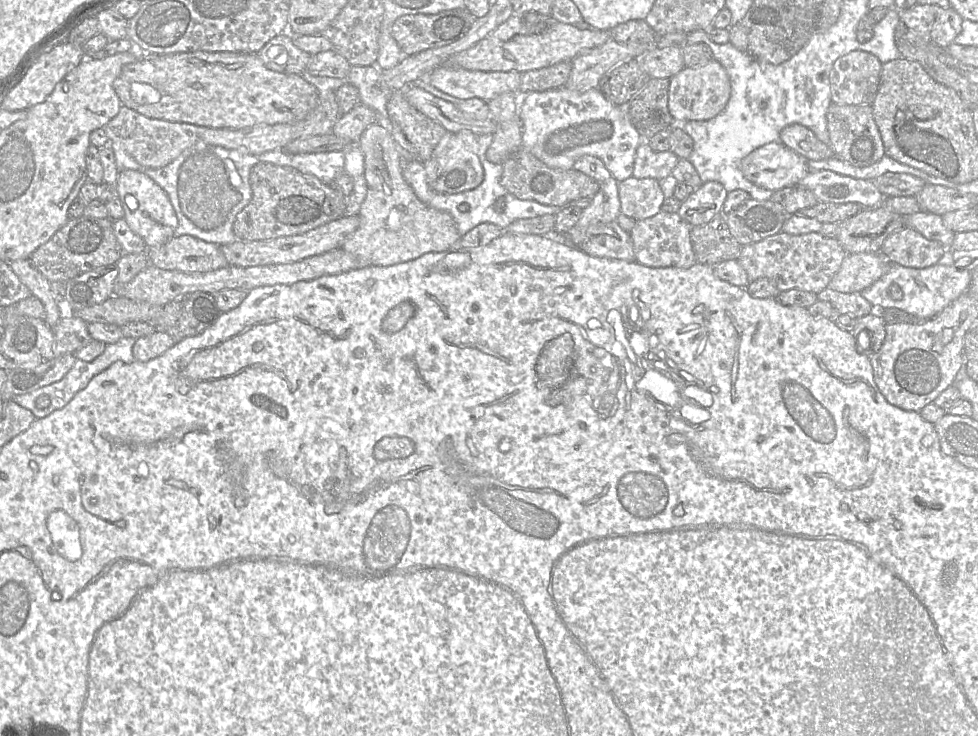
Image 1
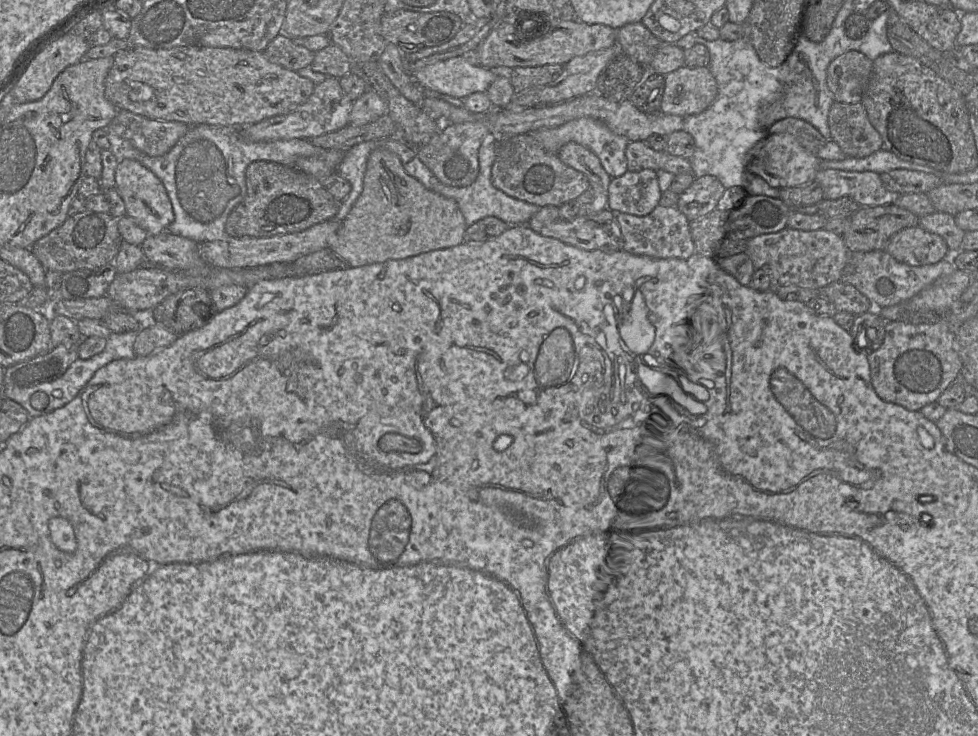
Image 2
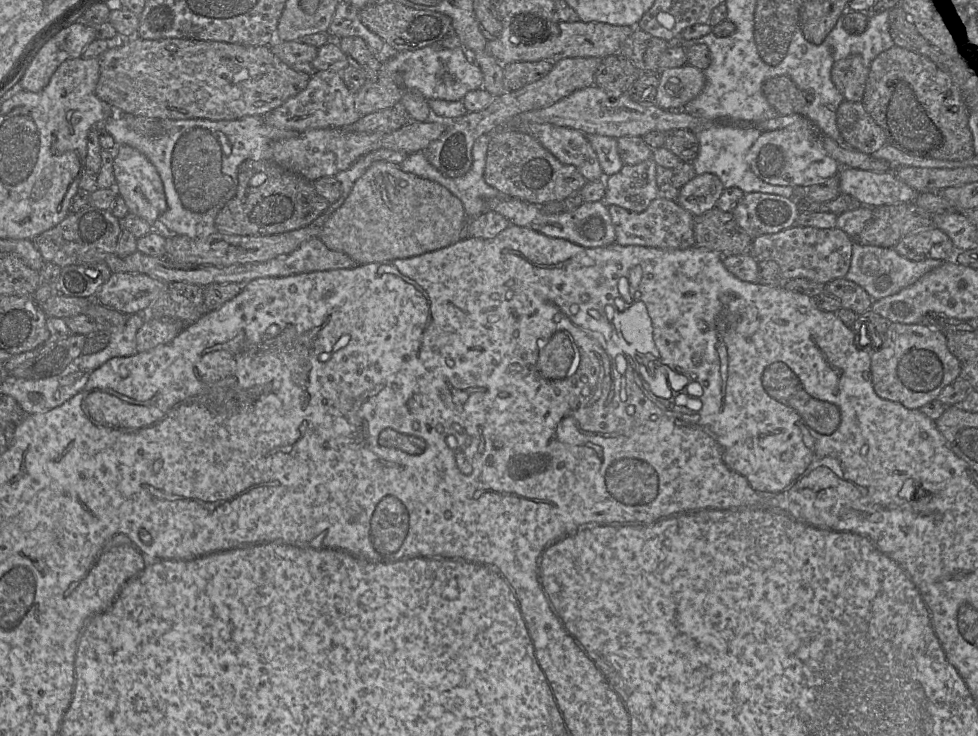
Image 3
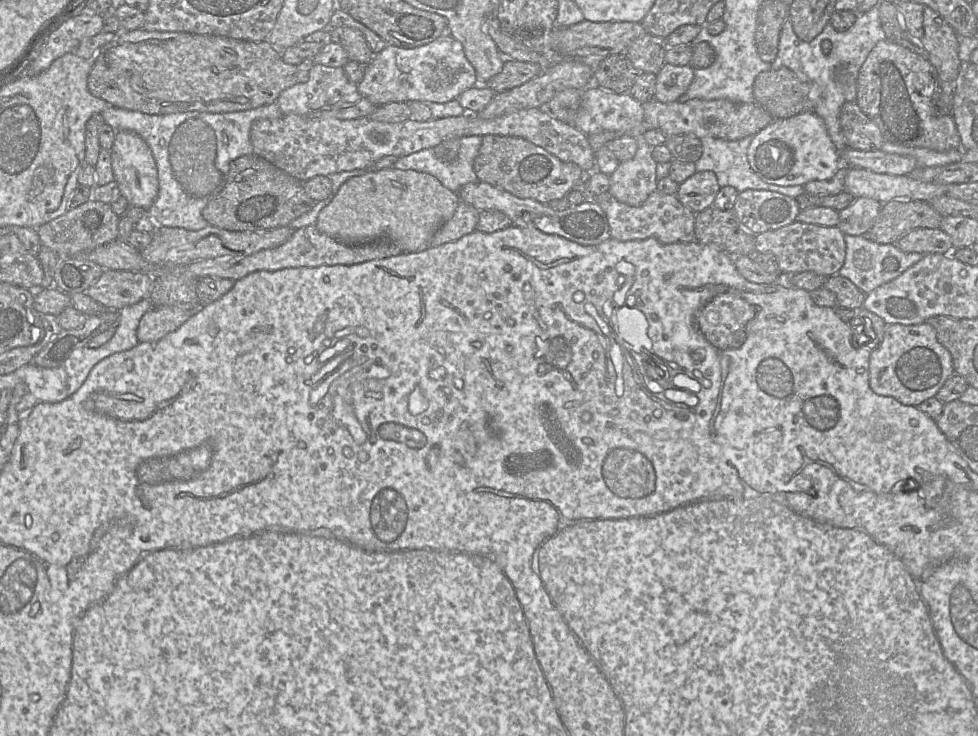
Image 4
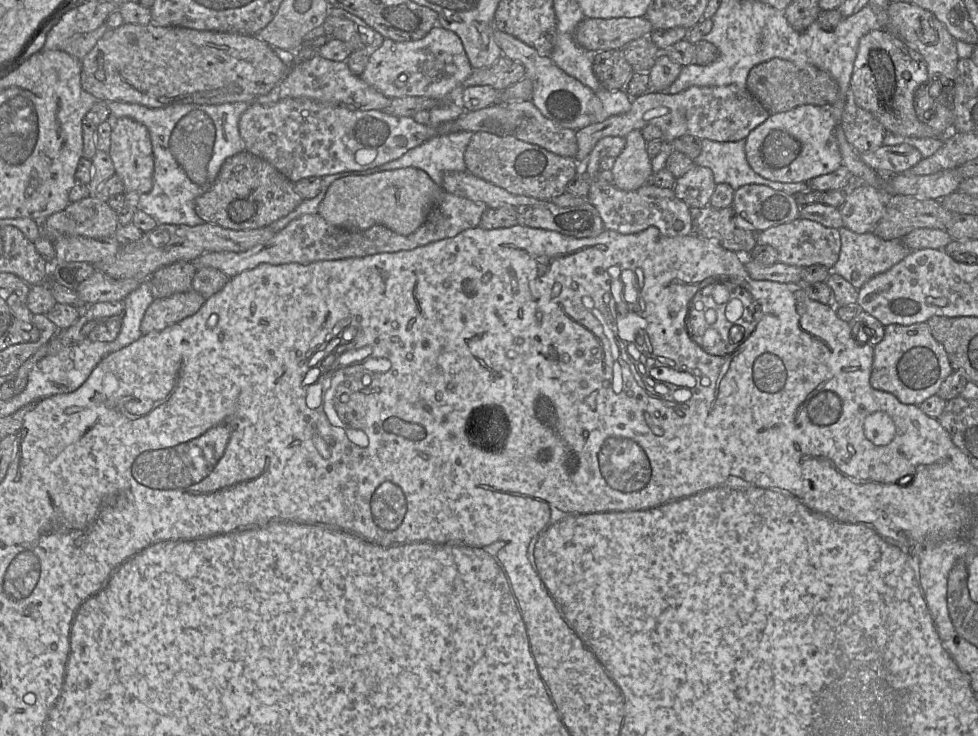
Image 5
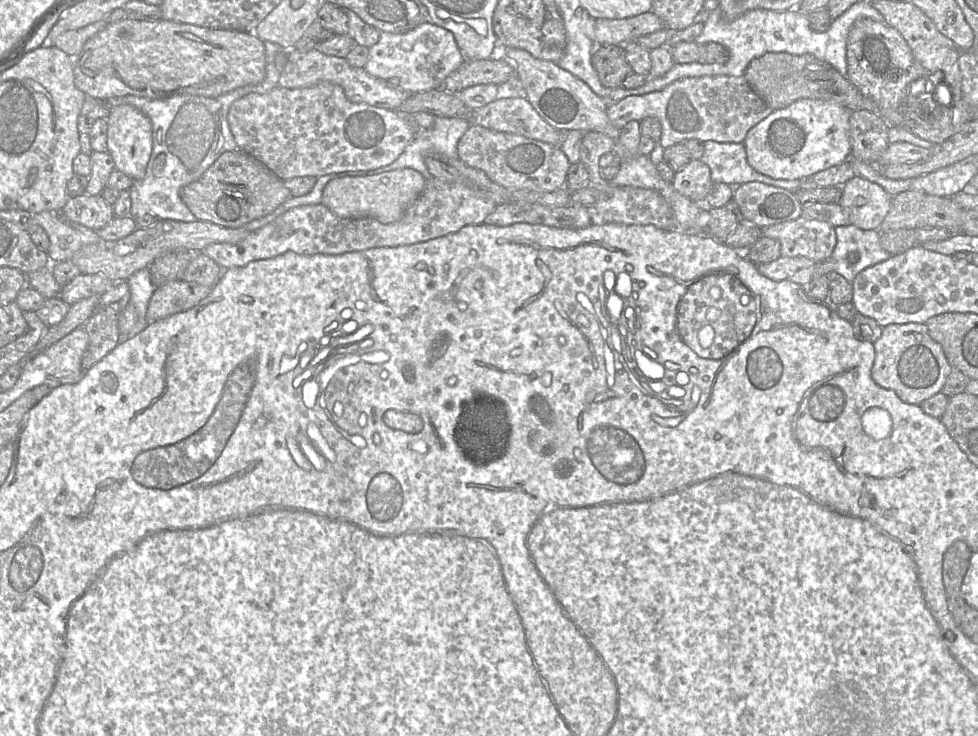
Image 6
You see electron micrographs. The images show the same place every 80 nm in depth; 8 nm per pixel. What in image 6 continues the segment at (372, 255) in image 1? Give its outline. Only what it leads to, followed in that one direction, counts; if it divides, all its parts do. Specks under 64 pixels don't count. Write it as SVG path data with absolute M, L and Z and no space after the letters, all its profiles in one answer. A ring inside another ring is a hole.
M400 168L365 177L343 177L331 180L324 188L321 204L342 218L371 217L382 223L400 220L420 196L427 179L413 168Z

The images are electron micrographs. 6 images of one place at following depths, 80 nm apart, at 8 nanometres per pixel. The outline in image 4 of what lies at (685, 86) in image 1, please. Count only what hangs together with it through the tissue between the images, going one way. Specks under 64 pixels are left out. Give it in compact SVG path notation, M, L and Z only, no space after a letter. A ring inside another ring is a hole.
M665 63L656 75L654 98L663 103L675 102L687 91L693 81L694 67Z

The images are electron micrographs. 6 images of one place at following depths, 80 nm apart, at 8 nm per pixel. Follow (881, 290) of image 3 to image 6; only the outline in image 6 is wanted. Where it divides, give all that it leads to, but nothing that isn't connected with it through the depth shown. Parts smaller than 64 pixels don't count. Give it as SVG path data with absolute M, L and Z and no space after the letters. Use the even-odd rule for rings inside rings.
M854 225L837 226L834 227L837 243L832 253L832 260L834 260L834 272L842 275L849 283L852 283L858 273L864 269L883 262L889 259L892 255L884 250L880 244L880 231L878 230L863 230ZM850 253L857 253L858 260L851 263L847 260Z

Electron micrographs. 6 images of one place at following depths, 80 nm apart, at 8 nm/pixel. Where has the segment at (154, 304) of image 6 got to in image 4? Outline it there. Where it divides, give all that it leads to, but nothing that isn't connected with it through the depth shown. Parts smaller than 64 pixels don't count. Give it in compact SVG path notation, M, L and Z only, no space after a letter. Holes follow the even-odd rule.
M177 306L152 307L141 318L137 337L138 342L155 342L176 331L189 320L197 308Z

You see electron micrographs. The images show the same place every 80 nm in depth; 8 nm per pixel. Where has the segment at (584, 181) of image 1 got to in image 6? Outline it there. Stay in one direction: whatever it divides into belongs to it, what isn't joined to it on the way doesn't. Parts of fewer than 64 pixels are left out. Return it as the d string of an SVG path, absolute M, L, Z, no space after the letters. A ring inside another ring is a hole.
M471 124L459 139L458 158L484 171L494 182L509 189L552 192L565 187L571 163L560 147L521 135Z

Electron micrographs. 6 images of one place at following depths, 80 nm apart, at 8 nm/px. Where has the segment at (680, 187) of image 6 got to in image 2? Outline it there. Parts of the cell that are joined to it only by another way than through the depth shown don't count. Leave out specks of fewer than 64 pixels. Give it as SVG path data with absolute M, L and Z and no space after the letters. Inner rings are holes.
M702 176L679 195L677 208L692 221L715 211L725 192L715 176Z

